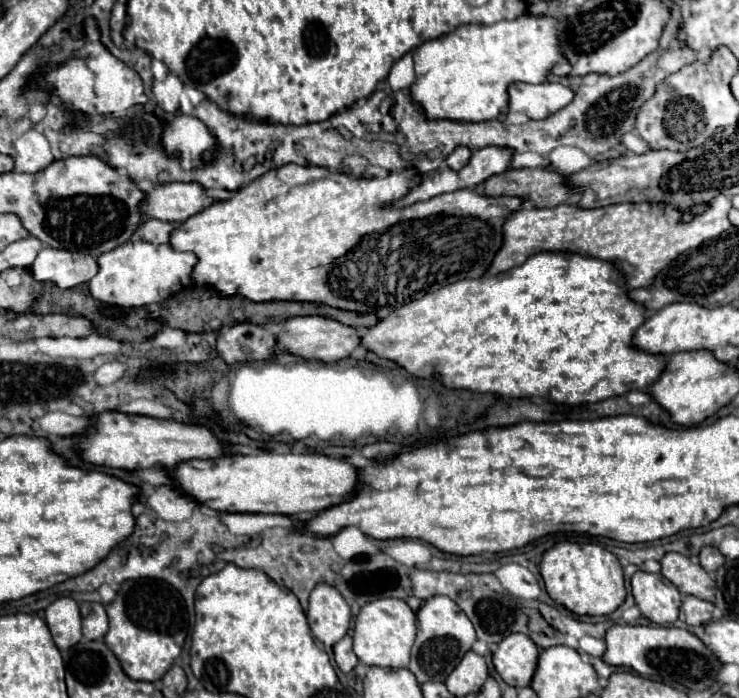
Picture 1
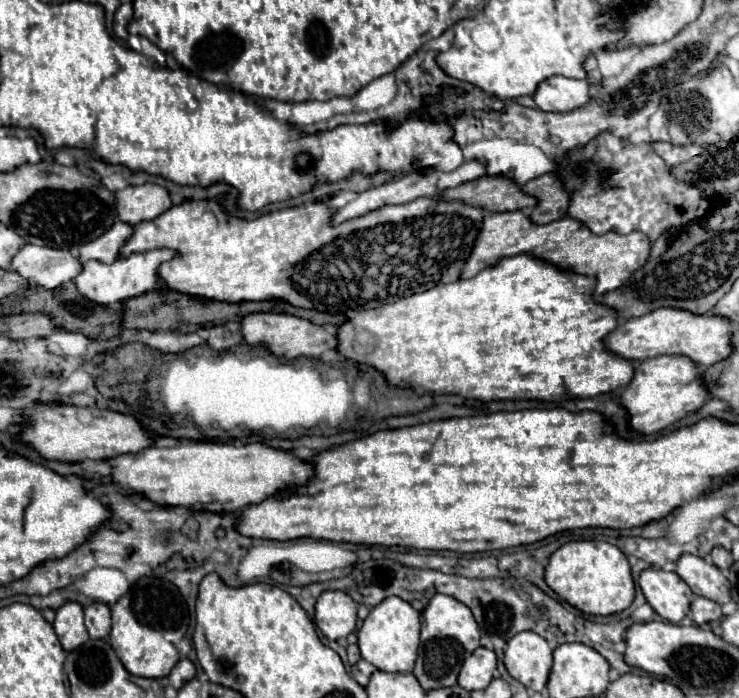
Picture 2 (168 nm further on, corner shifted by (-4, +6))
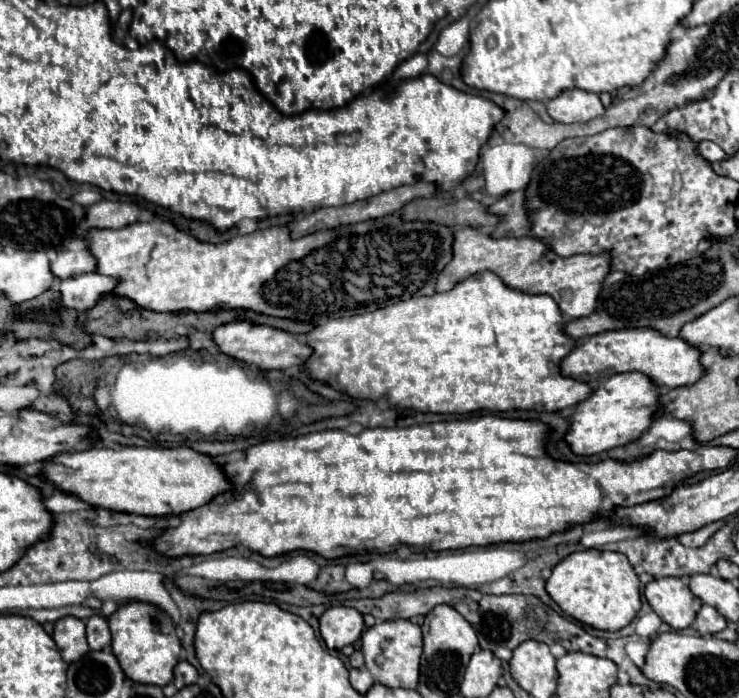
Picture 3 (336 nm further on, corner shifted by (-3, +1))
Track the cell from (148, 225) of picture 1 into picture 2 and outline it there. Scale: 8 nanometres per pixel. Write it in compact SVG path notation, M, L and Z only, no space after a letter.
M115 222L105 236L99 236L97 240L91 240L89 244L79 246L79 260L99 260L103 264L113 264L117 260L119 248L125 244L125 240L131 236L131 226L125 222Z

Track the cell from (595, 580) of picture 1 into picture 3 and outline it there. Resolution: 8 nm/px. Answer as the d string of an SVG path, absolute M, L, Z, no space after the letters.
M586 549L570 553L552 569L550 579L546 581L546 591L566 615L604 631L626 627L642 605L640 583L628 557L612 551Z

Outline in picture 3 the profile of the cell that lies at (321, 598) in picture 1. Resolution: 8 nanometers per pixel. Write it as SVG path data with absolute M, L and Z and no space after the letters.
M330 607L320 617L320 635L330 651L354 643L364 631L362 613L354 607Z

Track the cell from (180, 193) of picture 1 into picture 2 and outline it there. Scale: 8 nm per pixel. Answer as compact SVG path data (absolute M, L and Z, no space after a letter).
M157 184L127 186L115 192L117 218L125 224L139 224L153 220L171 208L169 192Z

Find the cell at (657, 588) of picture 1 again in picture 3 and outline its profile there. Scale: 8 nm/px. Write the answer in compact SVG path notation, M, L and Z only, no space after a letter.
M662 577L646 585L644 597L652 611L668 623L672 629L684 629L692 625L702 601L694 597L682 577Z

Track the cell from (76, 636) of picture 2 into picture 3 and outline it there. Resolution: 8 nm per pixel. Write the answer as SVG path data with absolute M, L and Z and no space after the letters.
M62 617L54 623L54 633L52 633L62 659L66 663L78 661L86 651L88 651L88 643L86 643L86 631L84 631L84 621L76 619L76 617Z

